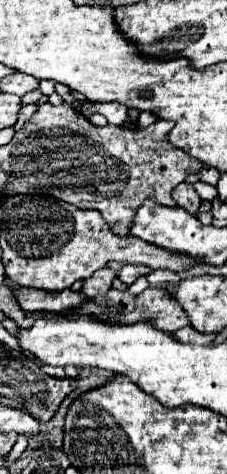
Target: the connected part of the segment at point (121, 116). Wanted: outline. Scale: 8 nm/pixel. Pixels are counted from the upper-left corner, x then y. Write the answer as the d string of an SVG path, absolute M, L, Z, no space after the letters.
M93 103L87 111L83 111L85 117L93 113L101 113L113 125L123 125L127 121L127 107L121 103Z

